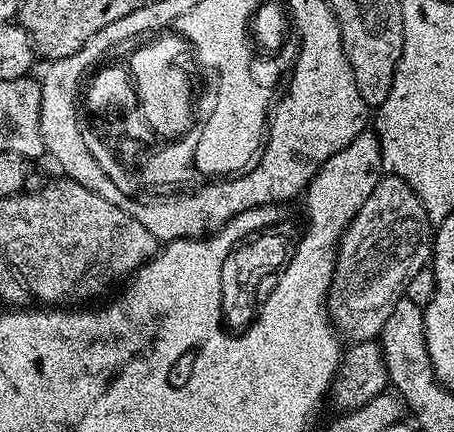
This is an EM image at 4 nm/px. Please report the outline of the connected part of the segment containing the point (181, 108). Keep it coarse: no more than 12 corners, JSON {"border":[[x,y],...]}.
{"border":[[161,40],[121,62],[147,117],[167,136],[189,124],[181,70],[191,46]]}

